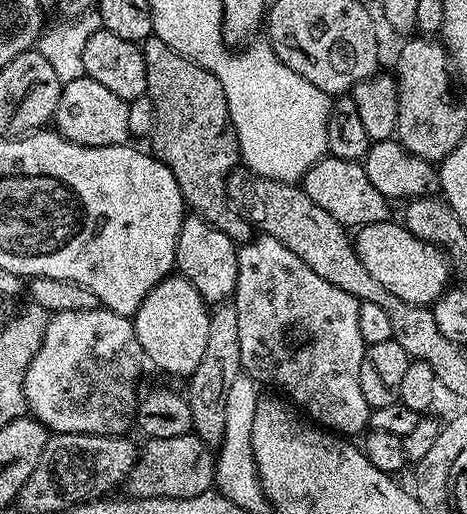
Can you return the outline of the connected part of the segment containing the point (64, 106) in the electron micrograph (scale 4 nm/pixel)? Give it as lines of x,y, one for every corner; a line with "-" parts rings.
83,75
76,81
64,84
53,117
53,128
69,142
86,148
126,144
132,139
129,130
129,103
117,98
117,94
101,86
101,82

